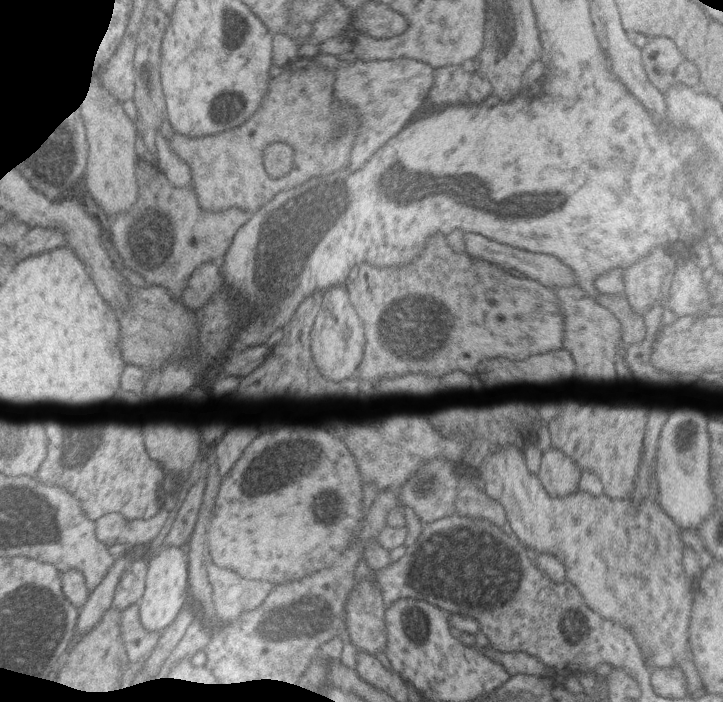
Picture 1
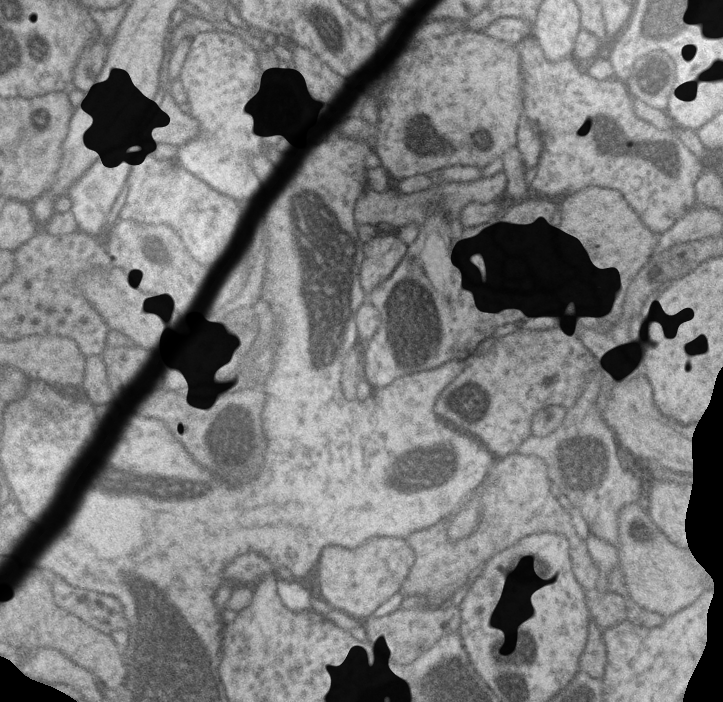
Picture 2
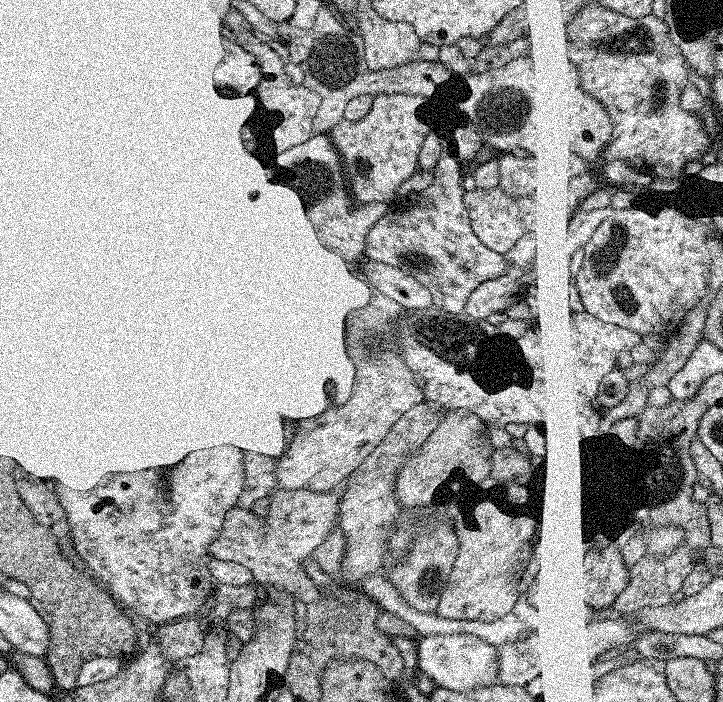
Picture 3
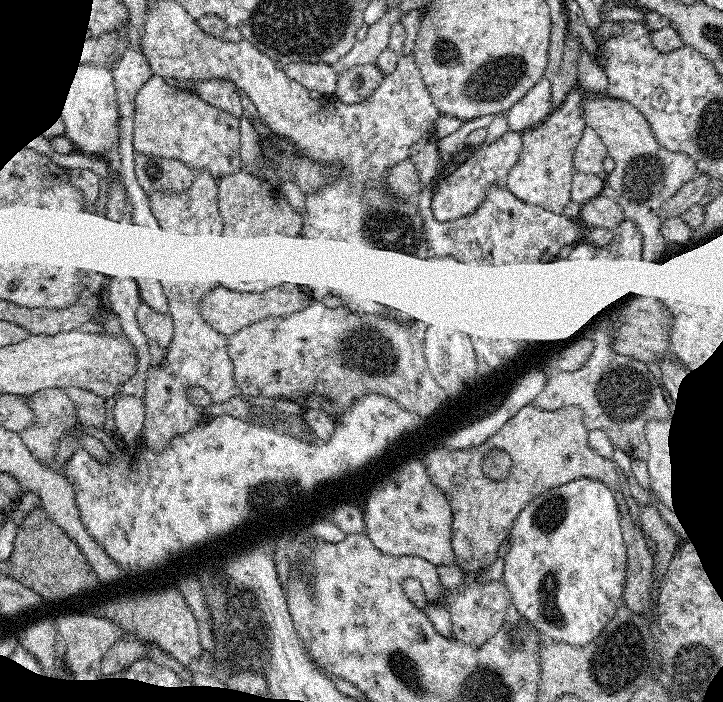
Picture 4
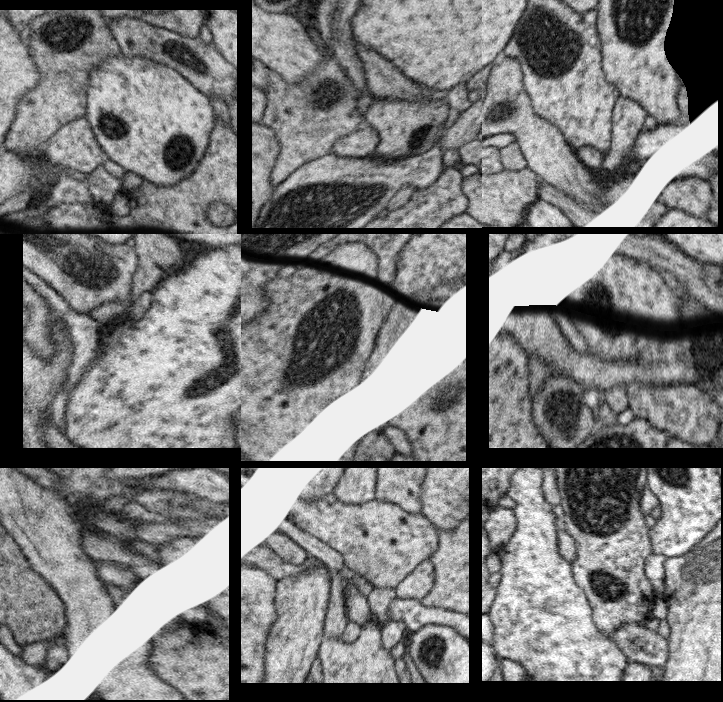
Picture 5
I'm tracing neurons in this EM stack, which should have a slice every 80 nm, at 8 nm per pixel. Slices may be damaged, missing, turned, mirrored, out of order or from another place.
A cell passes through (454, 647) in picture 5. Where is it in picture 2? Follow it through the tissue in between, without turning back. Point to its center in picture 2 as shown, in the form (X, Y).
(92, 195)

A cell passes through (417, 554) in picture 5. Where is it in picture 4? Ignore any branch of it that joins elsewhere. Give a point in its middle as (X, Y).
(196, 355)

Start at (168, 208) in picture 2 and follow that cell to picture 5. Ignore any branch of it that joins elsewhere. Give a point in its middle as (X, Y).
(454, 583)

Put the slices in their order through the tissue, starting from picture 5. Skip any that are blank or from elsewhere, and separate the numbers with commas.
5, 1, 4, 3, 2

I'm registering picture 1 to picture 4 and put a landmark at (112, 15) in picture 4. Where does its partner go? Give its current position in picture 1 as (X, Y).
(658, 591)

